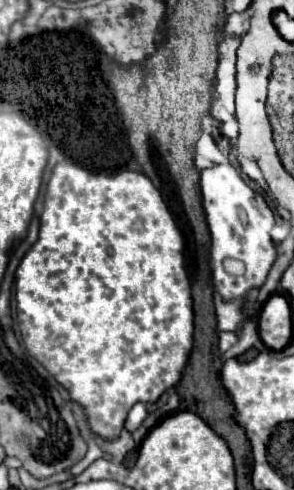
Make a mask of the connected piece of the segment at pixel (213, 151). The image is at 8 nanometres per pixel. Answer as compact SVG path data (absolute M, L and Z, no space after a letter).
M205 121L203 123L203 133L201 133L201 137L199 137L199 141L197 141L197 147L195 147L195 167L201 171L201 169L205 169L205 167L213 167L213 165L217 165L217 163L225 163L225 161L221 161L221 153L219 153L219 149L217 149L217 145L215 145L215 141L213 141L213 137L211 137L211 125L209 125L209 121Z

